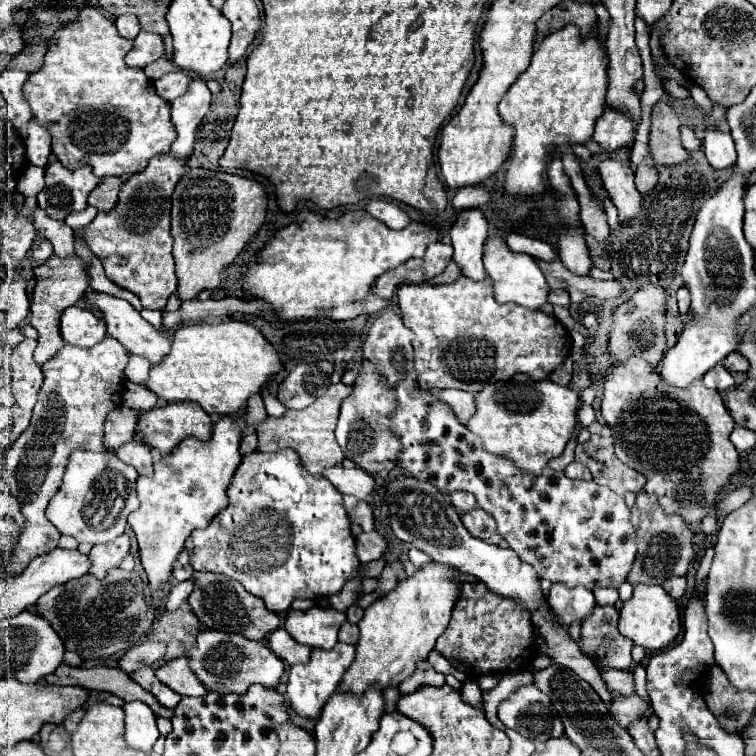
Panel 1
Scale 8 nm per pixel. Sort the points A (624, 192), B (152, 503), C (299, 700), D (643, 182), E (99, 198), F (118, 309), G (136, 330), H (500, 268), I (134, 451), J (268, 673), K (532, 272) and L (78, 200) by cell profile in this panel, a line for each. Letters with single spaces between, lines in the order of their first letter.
A
B
C
D
E
F G
H K
I
J
L

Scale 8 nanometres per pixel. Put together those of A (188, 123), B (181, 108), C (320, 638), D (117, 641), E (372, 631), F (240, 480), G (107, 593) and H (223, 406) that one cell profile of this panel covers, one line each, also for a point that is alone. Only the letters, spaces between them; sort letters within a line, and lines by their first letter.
A B
C
D G
E
F
H

